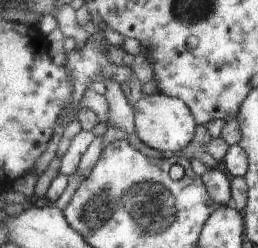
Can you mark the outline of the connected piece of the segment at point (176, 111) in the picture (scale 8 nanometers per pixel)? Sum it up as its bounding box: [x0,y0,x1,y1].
[136,92,199,155]

